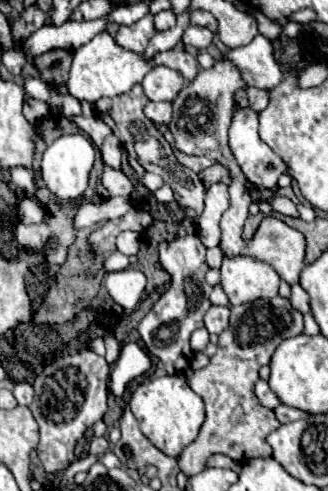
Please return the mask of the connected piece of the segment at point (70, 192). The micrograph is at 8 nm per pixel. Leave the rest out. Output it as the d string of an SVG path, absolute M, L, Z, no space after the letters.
M71 134L71 136L61 136L57 138L43 154L43 164L41 164L41 174L43 180L47 184L47 188L63 200L75 200L79 198L85 188L87 188L87 180L89 180L89 172L93 168L93 160L95 160L95 146L93 142L83 136L83 134Z

